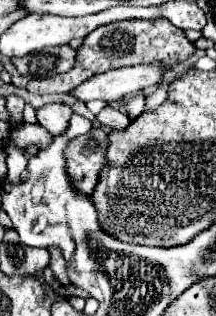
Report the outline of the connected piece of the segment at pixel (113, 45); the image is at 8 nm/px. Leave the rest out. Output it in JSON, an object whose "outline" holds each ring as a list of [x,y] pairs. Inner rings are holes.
{"outline":[[[124,21],[124,23],[110,23],[104,27],[98,27],[96,31],[92,31],[92,35],[88,35],[82,43],[82,47],[78,49],[76,55],[76,63],[70,71],[56,75],[52,79],[44,79],[44,81],[28,81],[28,91],[32,93],[40,93],[40,95],[50,95],[50,93],[68,93],[72,91],[72,87],[78,87],[80,83],[84,83],[86,79],[110,71],[110,69],[120,69],[120,67],[132,67],[132,65],[150,65],[150,63],[160,63],[162,71],[170,71],[176,63],[188,59],[192,53],[196,51],[194,43],[190,43],[184,35],[184,31],[180,31],[178,27],[170,27],[168,21]]]}

